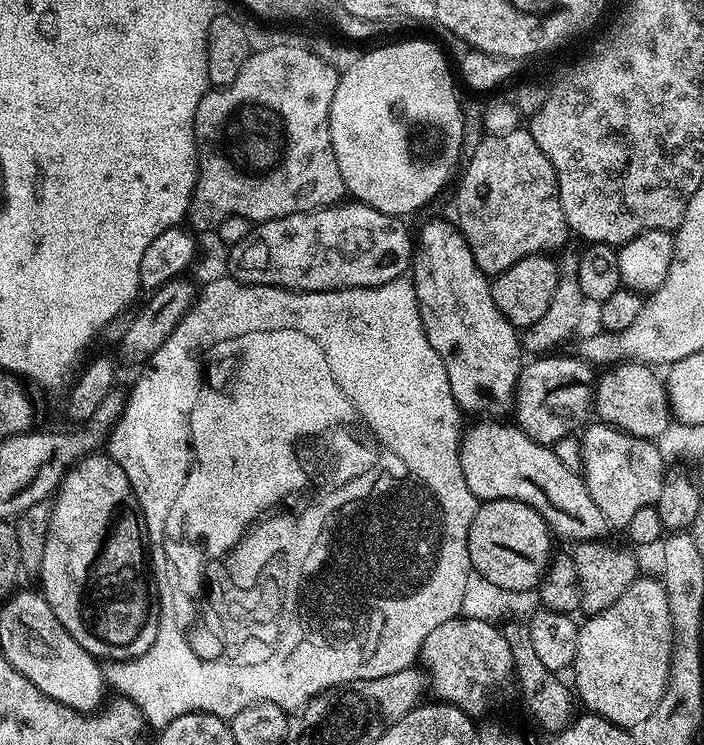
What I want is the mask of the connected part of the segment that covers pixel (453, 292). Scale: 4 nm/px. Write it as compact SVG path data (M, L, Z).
M451 219L448 220L430 221L421 230L420 236L418 232L418 243L414 248L410 279L418 298L422 326L430 346L438 350L438 358L442 358L442 366L446 366L450 390L465 413L492 414L488 412L504 412L507 408L509 411L514 404L516 379L520 377L522 367L522 340L502 310L494 306L489 277L474 262L474 254L470 254L470 246L459 227Z

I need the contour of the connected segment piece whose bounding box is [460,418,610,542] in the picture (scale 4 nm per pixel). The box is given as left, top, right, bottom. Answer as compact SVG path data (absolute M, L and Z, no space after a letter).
M484 418L481 424L476 424L472 429L465 431L460 438L460 465L462 475L466 477L466 486L476 495L477 501L486 500L517 500L526 502L546 521L549 529L557 537L565 536L571 542L583 542L585 540L599 541L610 529L606 518L602 518L602 510L594 506L594 498L584 484L583 475L577 469L562 466L558 462L555 451L547 444L534 442L517 428L515 423L491 424L491 419Z

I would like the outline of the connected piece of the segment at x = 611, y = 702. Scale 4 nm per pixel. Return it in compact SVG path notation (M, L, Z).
M638 578L628 587L626 594L597 616L588 616L585 624L579 625L576 661L571 666L571 675L576 675L574 692L593 716L601 716L614 722L619 728L631 729L632 724L643 726L646 718L654 714L658 702L668 685L668 670L672 661L672 623L670 606L666 602L666 590L659 579Z

